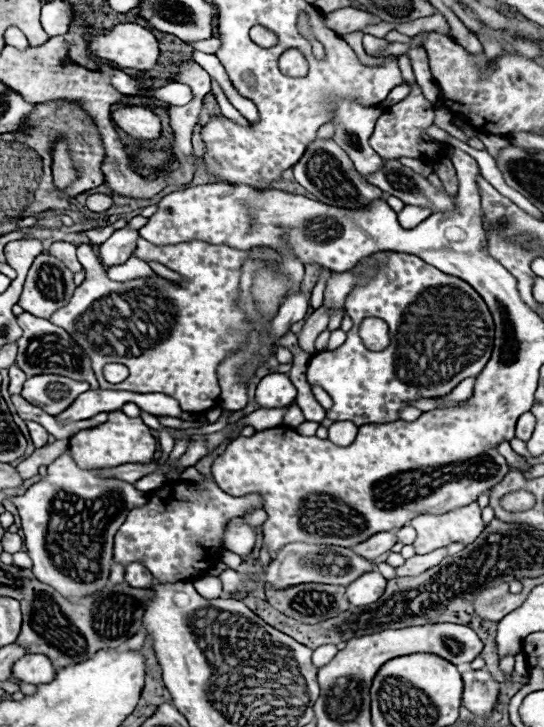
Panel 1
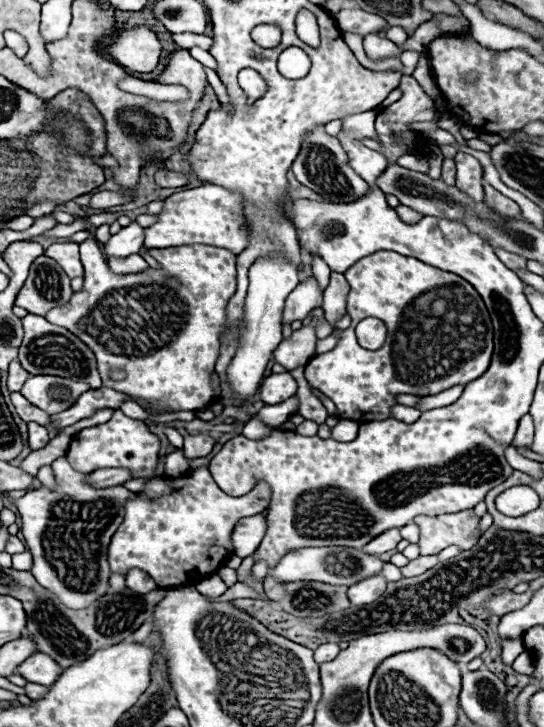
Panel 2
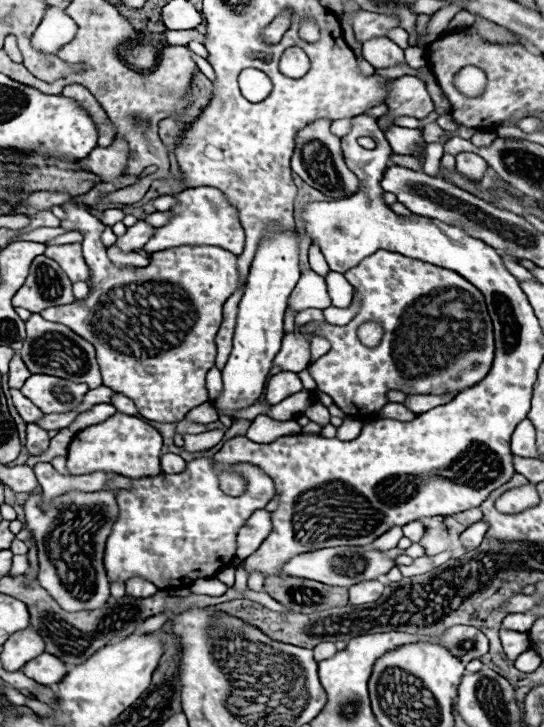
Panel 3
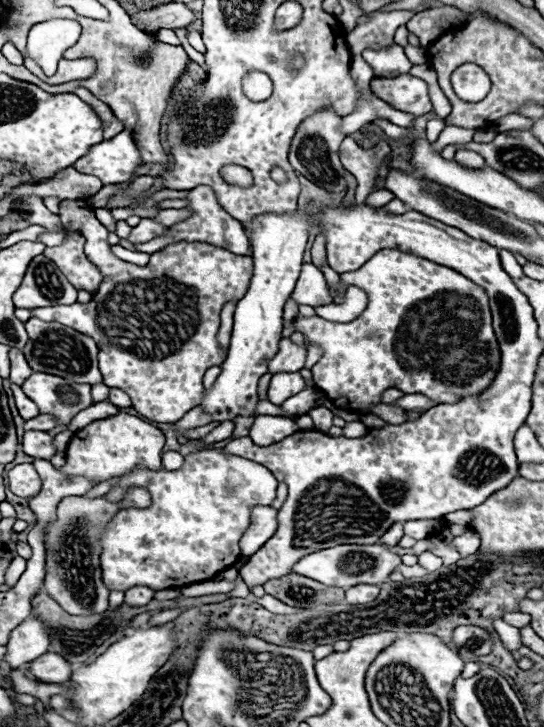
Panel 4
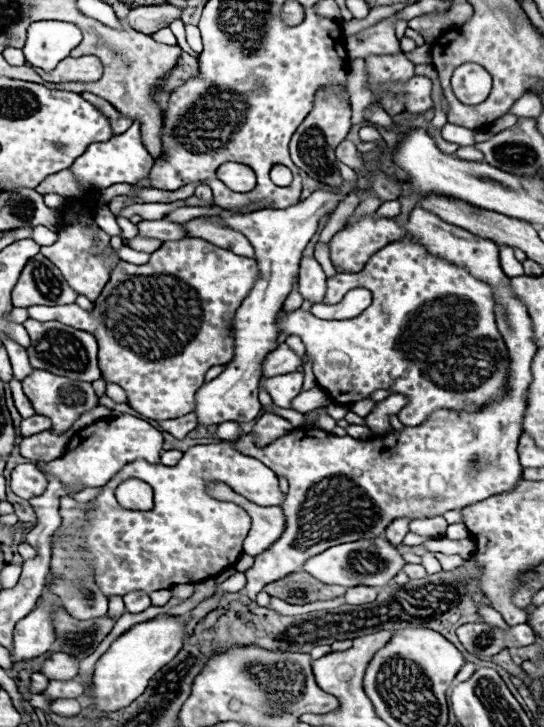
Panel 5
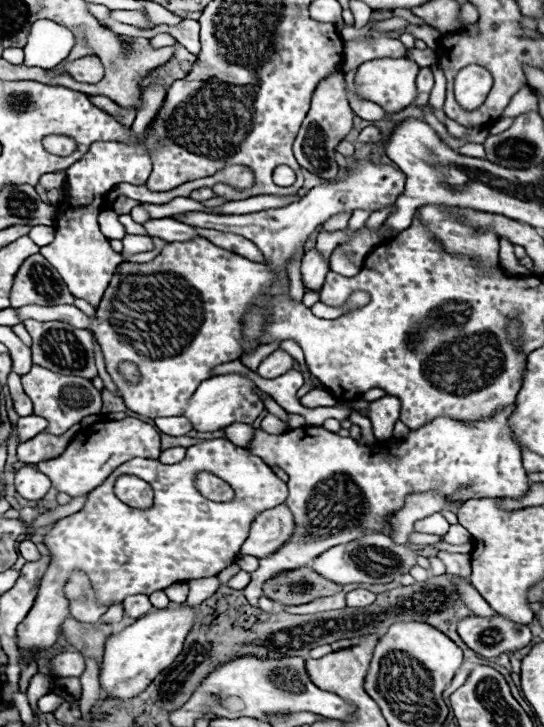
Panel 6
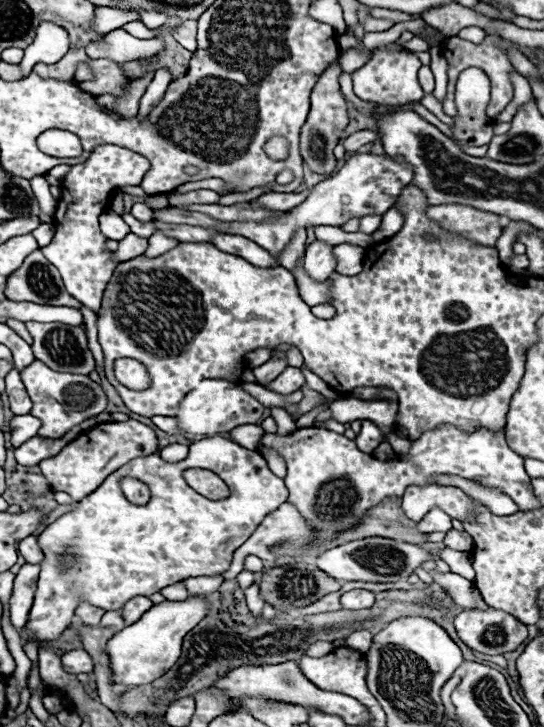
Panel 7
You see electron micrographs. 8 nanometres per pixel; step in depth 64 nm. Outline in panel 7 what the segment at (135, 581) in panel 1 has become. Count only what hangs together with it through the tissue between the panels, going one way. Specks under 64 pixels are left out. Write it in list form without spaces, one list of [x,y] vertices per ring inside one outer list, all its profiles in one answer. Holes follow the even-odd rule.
[[[146,596],[130,598],[130,600],[124,604],[124,608],[122,608],[122,618],[124,618],[128,624],[132,624],[132,622],[140,620],[140,616],[150,610],[150,606],[152,606],[152,602],[150,602]]]

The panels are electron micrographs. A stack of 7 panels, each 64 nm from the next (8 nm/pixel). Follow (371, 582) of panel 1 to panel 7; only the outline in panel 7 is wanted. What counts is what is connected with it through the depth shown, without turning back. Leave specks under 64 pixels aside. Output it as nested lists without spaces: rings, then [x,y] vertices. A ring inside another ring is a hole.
[[[350,590],[342,596],[342,608],[346,610],[362,610],[370,608],[374,604],[374,592],[368,590]]]

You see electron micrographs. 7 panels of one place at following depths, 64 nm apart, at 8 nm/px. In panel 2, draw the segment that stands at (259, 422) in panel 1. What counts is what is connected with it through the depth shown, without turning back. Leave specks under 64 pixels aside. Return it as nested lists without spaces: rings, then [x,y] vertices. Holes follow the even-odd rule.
[[[294,396],[294,398],[290,398],[290,400],[282,402],[282,404],[264,406],[262,410],[258,410],[258,412],[254,414],[254,418],[258,418],[262,424],[266,424],[266,426],[270,426],[270,428],[278,428],[278,426],[282,426],[282,424],[288,420],[288,416],[290,416],[292,412],[296,412],[296,410],[298,410],[298,398]]]

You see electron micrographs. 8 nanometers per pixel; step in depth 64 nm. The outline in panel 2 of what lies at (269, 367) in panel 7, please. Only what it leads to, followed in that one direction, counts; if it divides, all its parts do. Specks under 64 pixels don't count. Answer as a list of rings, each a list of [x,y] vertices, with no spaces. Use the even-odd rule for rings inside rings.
[[[310,318],[308,324],[304,322],[304,326],[292,332],[288,340],[280,342],[280,346],[274,350],[274,360],[282,364],[286,370],[306,366],[316,352],[316,326],[316,318]]]

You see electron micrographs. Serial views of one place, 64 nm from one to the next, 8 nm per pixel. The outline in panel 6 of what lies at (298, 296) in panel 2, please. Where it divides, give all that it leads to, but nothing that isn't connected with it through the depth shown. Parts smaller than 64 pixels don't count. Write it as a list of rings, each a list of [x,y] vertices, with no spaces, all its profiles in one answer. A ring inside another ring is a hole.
[[[316,250],[306,252],[302,258],[302,266],[300,266],[304,290],[306,292],[320,292],[328,270],[330,270],[328,264],[322,260],[322,256]]]

